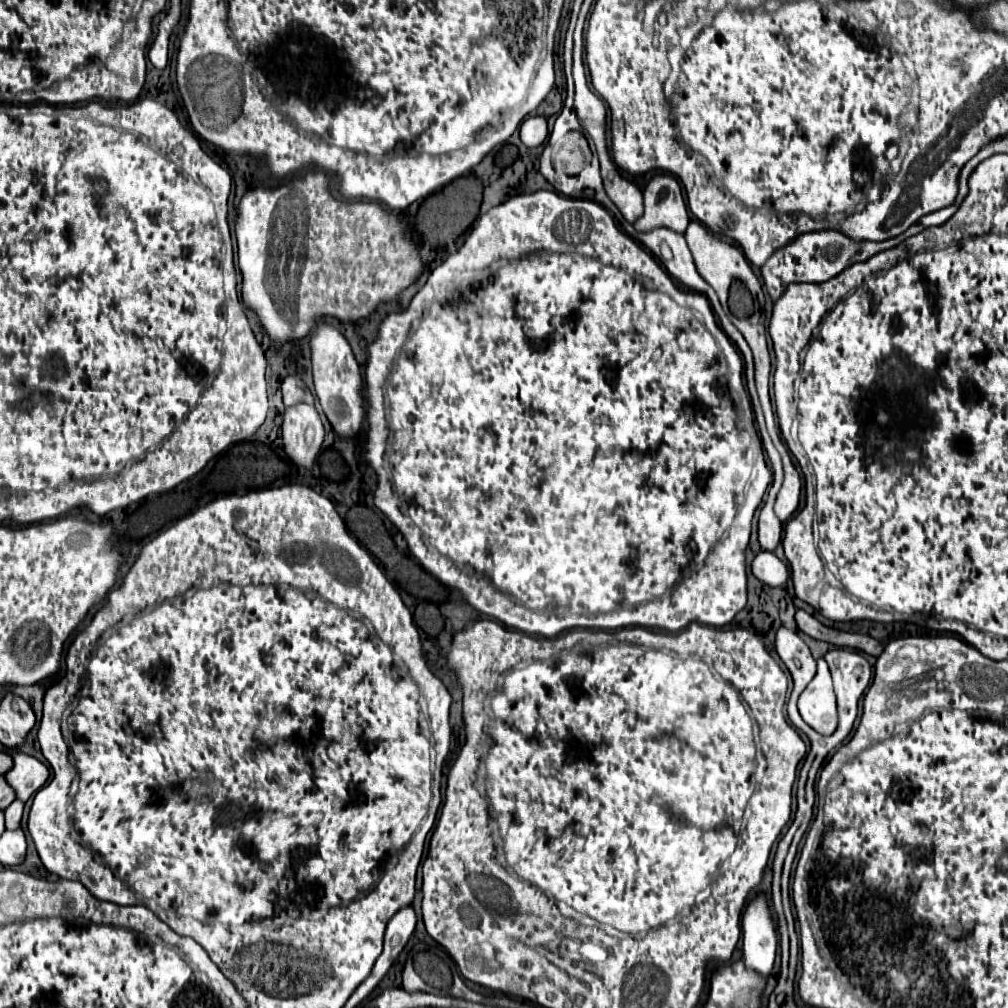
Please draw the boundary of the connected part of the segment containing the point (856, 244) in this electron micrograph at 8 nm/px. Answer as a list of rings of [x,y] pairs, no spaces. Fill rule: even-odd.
[[[955,201],[953,205],[949,205],[949,207],[945,207],[937,213],[929,213],[929,215],[921,217],[921,221],[917,221],[917,225],[911,225],[907,231],[903,231],[899,237],[893,237],[893,239],[887,239],[887,241],[853,241],[851,237],[845,237],[845,233],[841,233],[839,229],[803,233],[801,237],[797,237],[797,241],[791,241],[789,245],[777,249],[777,253],[773,253],[773,257],[769,257],[769,261],[761,267],[765,287],[771,295],[771,299],[775,301],[785,291],[785,287],[789,283],[821,283],[821,281],[827,281],[827,279],[839,275],[845,267],[849,267],[857,261],[867,261],[875,253],[879,253],[883,249],[891,249],[891,247],[899,245],[901,241],[905,241],[907,237],[921,233],[927,227],[945,223],[957,211],[957,207],[959,207],[959,203]]]

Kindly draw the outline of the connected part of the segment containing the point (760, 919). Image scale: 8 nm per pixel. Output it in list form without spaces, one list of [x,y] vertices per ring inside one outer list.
[[[765,897],[749,903],[743,915],[743,963],[749,971],[769,977],[777,951],[777,931]]]

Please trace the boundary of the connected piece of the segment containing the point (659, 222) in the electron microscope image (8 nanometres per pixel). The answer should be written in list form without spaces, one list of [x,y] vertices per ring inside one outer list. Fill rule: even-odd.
[[[653,175],[643,189],[643,215],[633,223],[637,231],[669,227],[683,233],[689,213],[681,197],[681,185],[671,175]]]

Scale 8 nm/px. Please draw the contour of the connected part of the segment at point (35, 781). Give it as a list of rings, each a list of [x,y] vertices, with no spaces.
[[[15,753],[13,767],[9,769],[9,773],[5,773],[7,783],[15,789],[21,801],[27,801],[31,795],[35,795],[37,789],[41,789],[47,781],[47,777],[49,769],[39,759],[27,753]]]

